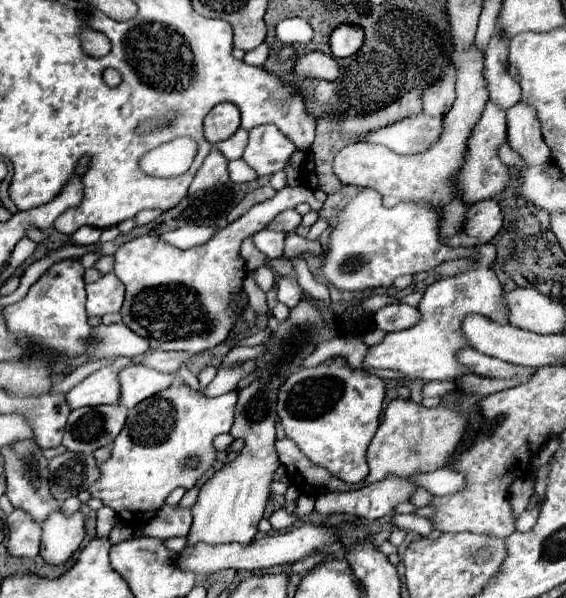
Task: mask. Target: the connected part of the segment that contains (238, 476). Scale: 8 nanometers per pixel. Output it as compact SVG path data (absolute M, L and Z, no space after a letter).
M302 298L298 306L290 310L290 316L284 322L278 322L274 316L268 320L268 326L274 330L270 342L266 342L268 352L256 358L256 366L260 378L250 386L238 392L236 404L236 418L232 424L230 434L234 438L242 438L246 446L242 448L240 456L216 472L202 488L196 504L192 506L194 522L188 532L188 544L248 544L256 532L258 522L264 514L268 496L270 496L270 482L280 466L274 442L276 442L276 392L278 386L290 376L290 370L300 368L306 354L310 354L320 342L334 338L336 334L326 326L326 316L316 308L312 298Z

